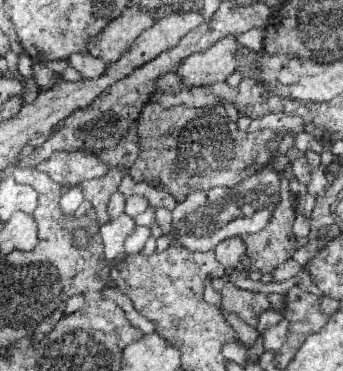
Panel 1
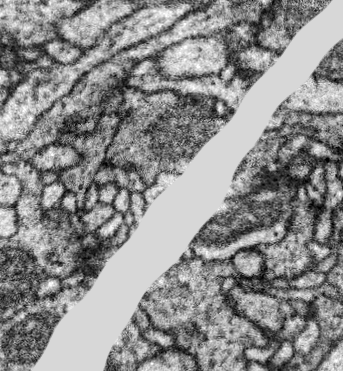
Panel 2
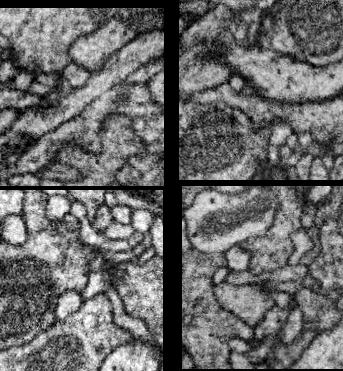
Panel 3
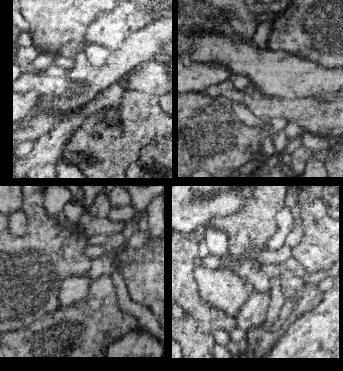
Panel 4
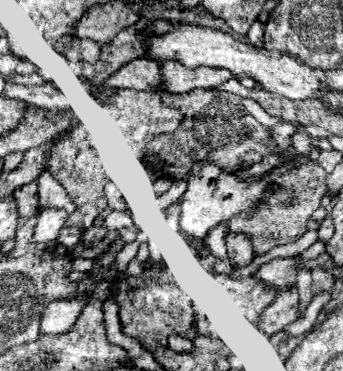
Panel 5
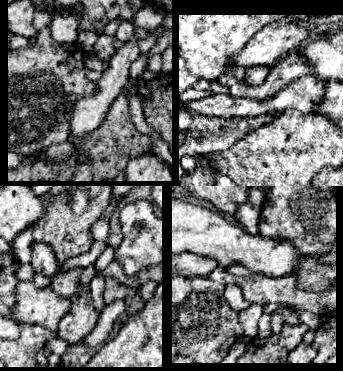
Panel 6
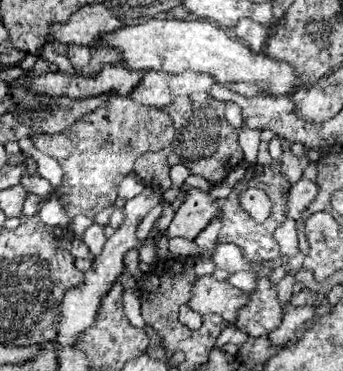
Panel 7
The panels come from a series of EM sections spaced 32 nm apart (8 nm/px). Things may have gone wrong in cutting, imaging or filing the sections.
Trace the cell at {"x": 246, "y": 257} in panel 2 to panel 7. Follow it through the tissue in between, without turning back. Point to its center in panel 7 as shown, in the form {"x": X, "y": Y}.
{"x": 228, "y": 257}

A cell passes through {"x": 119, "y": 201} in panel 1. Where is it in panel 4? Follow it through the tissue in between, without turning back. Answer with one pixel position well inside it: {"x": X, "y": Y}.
{"x": 101, "y": 208}

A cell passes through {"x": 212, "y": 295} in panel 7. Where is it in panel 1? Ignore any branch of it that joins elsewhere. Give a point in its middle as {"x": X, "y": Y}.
{"x": 249, "y": 306}

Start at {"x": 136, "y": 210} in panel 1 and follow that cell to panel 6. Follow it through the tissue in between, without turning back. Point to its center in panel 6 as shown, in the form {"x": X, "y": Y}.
{"x": 127, "y": 30}

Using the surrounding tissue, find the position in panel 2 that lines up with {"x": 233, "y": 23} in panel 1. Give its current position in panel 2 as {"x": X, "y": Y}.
{"x": 232, "y": 15}

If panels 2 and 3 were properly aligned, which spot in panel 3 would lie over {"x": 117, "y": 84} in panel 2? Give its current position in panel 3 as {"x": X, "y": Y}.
{"x": 123, "y": 113}

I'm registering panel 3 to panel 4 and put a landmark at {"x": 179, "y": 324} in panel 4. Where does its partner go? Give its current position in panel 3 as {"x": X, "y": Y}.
{"x": 191, "y": 329}

